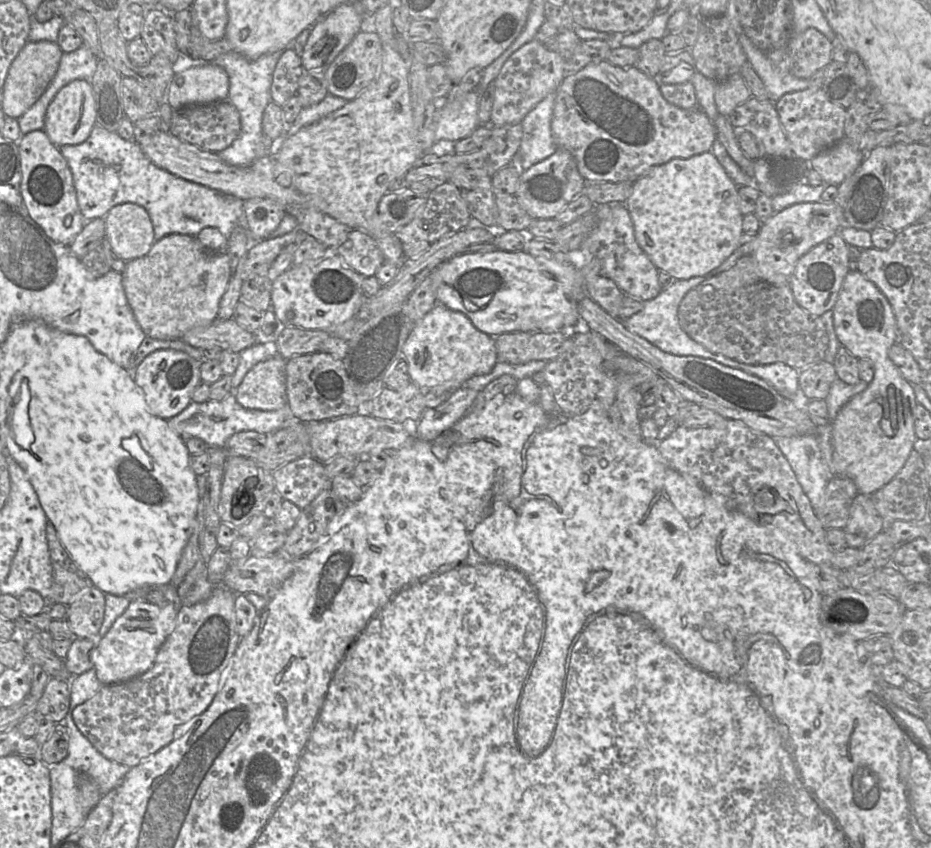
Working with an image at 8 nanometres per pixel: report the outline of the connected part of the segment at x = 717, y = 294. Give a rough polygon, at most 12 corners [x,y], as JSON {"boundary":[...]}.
{"boundary":[[754,255],[692,289],[682,330],[714,354],[824,361],[820,317]]}

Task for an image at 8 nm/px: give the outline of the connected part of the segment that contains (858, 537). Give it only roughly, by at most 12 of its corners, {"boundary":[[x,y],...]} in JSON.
{"boundary":[[858,493],[844,528],[861,549],[885,528],[872,496]]}

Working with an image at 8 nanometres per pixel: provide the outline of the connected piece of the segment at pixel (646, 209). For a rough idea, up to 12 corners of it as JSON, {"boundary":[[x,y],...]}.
{"boundary":[[710,151],[653,167],[626,201],[659,271],[719,267],[743,234]]}

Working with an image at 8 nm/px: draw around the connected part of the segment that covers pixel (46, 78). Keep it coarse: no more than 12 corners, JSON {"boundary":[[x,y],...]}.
{"boundary":[[28,41],[10,65],[1,110],[18,119],[55,76],[56,42]]}

